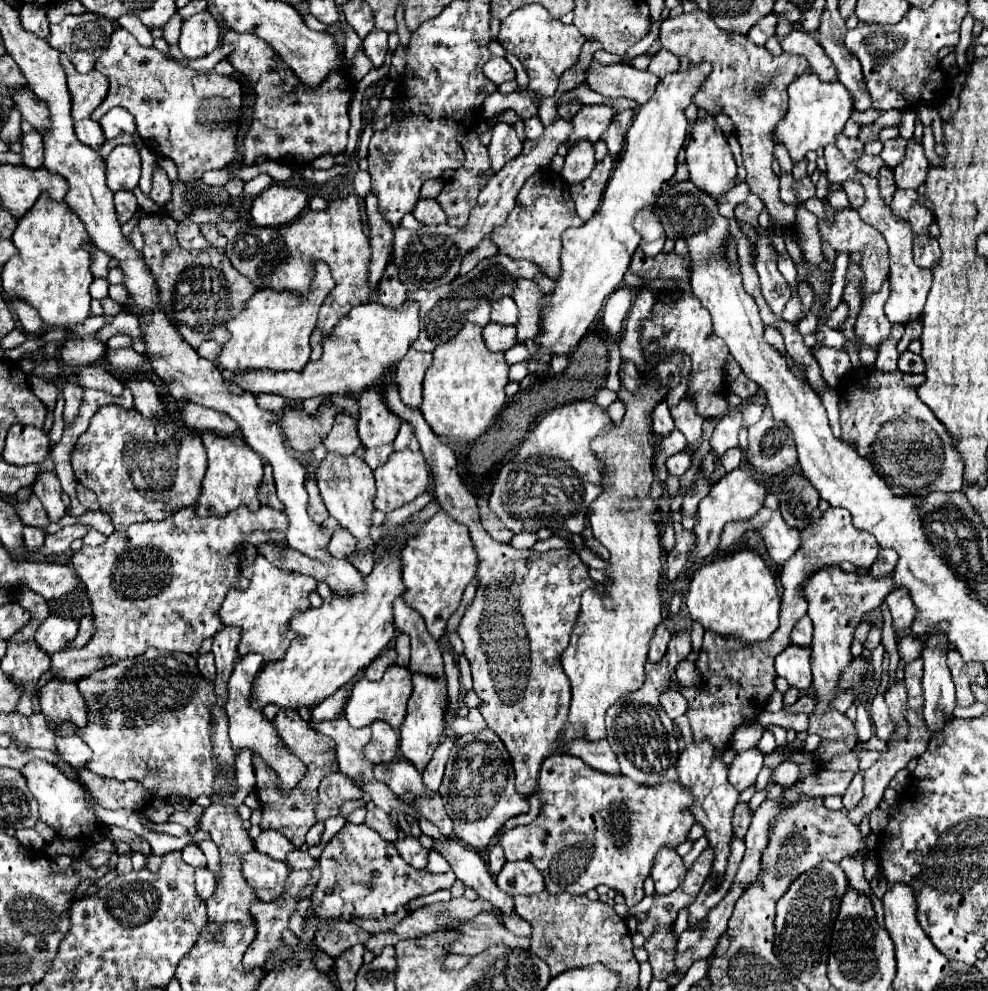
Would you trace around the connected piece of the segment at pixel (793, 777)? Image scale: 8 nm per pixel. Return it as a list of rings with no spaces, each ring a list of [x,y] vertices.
[[[785,761],[775,769],[775,783],[793,785],[799,779],[799,765],[795,761]]]

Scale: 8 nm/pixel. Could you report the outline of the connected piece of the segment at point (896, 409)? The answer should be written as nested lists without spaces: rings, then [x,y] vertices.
[[[873,369],[853,371],[839,387],[839,411],[843,441],[853,445],[863,459],[873,463],[873,469],[887,481],[895,495],[929,495],[933,491],[961,491],[963,487],[963,459],[953,443],[953,435],[933,415],[933,411],[919,399],[917,387],[925,381],[925,375],[911,373],[883,373]]]

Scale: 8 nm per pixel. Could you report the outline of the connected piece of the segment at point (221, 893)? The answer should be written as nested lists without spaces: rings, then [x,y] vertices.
[[[209,805],[199,821],[199,829],[207,831],[211,835],[211,839],[215,841],[215,845],[219,847],[221,853],[221,869],[217,875],[217,889],[215,893],[205,901],[207,903],[207,925],[217,925],[217,931],[213,933],[215,937],[221,935],[221,931],[225,929],[225,923],[233,921],[233,923],[241,923],[241,925],[255,925],[253,915],[249,915],[249,907],[253,903],[257,903],[257,895],[253,895],[253,889],[249,887],[249,883],[245,883],[245,877],[241,875],[241,855],[245,855],[245,851],[253,851],[253,841],[247,833],[247,829],[243,827],[243,821],[237,813],[235,807],[225,807],[225,805]]]

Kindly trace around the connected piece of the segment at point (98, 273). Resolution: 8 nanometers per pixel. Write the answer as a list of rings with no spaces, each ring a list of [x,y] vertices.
[[[87,241],[87,243],[89,243],[89,247],[91,247],[91,251],[93,251],[91,273],[93,273],[95,277],[103,277],[103,279],[107,279],[107,273],[109,273],[109,261],[111,261],[109,255],[105,255],[105,251],[97,249],[93,241]]]

